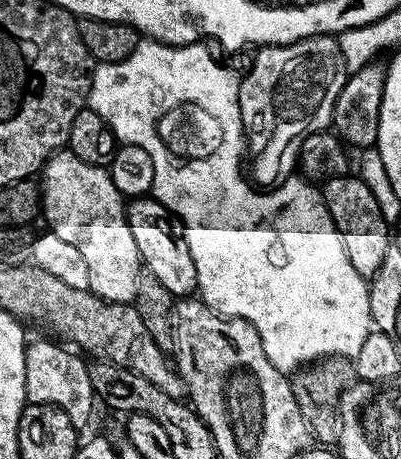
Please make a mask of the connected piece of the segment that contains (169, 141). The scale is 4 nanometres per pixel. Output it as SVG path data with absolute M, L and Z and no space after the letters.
M141 40L138 48L130 52L130 56L121 62L102 62L93 69L92 87L88 93L88 106L102 120L106 120L108 127L116 133L117 139L125 146L137 146L146 148L150 152L150 160L154 164L154 184L150 191L151 197L162 203L168 209L169 215L178 219L182 227L182 233L186 244L190 248L190 256L194 256L194 268L198 272L198 284L196 285L198 297L216 314L222 314L225 318L241 318L250 324L258 332L262 340L262 348L266 348L266 356L270 356L270 364L274 368L285 372L295 372L305 364L323 360L329 355L343 355L348 359L355 356L362 349L369 333L374 330L372 313L370 312L370 286L364 277L350 264L350 256L346 256L346 244L342 244L342 236L336 231L332 223L330 212L324 203L324 195L316 190L311 181L296 176L293 182L281 181L275 188L254 188L240 171L240 157L246 154L246 139L244 125L240 115L240 78L228 66L212 59L210 51L200 42L191 42L189 46L168 46L164 42L155 40Z

